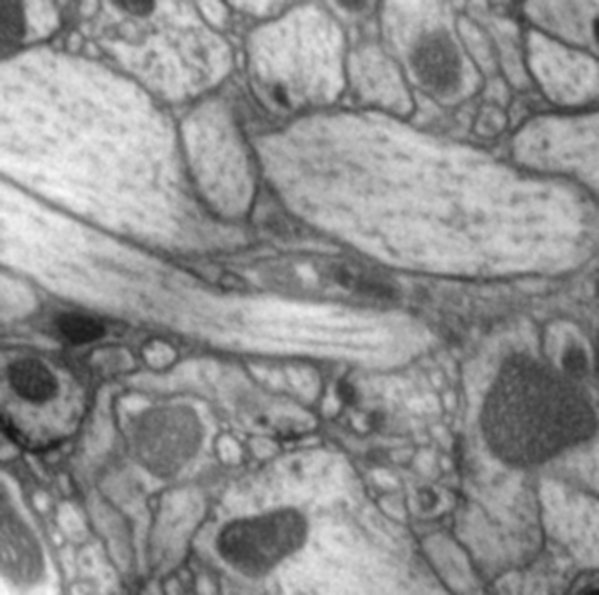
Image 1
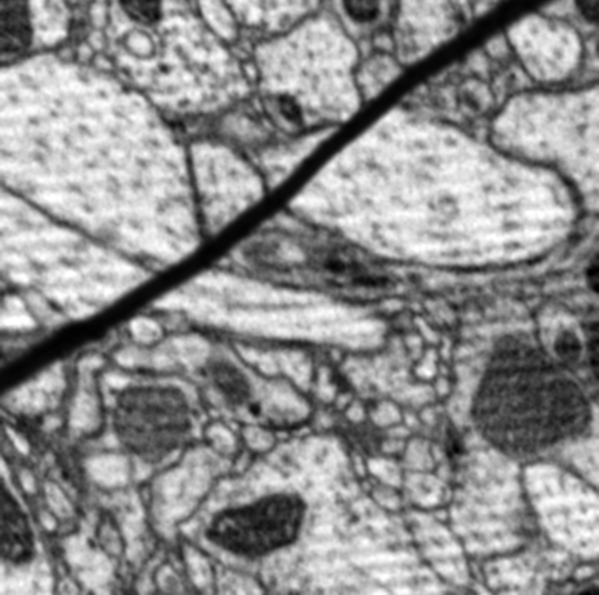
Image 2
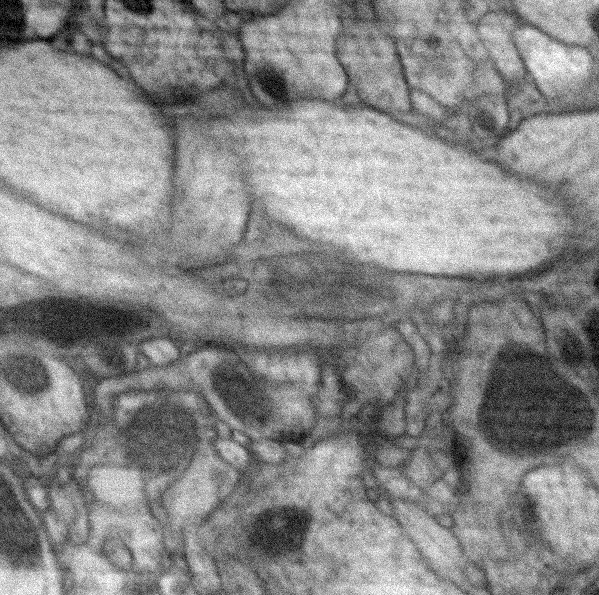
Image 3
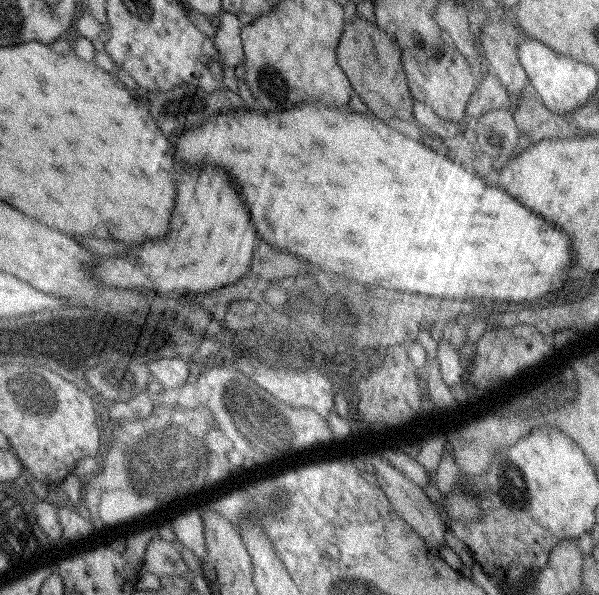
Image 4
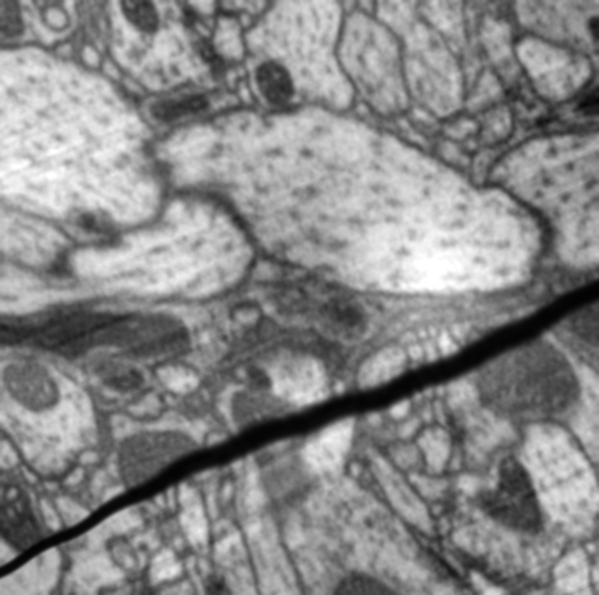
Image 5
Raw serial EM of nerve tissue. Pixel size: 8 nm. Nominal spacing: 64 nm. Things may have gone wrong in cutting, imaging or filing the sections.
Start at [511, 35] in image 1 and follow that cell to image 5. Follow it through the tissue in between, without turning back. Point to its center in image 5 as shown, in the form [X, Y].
[495, 34]

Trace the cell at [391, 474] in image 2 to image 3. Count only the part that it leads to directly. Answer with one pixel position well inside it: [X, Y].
[392, 481]

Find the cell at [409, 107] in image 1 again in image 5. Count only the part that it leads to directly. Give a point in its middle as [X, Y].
[370, 55]

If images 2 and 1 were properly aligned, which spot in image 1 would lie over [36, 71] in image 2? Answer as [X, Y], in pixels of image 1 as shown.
[29, 61]

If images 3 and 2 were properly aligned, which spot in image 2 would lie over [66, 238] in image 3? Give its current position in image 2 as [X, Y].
[78, 255]

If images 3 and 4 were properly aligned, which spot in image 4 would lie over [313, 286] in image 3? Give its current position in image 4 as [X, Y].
[322, 308]

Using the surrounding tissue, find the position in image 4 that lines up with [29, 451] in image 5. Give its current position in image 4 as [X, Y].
[31, 458]

